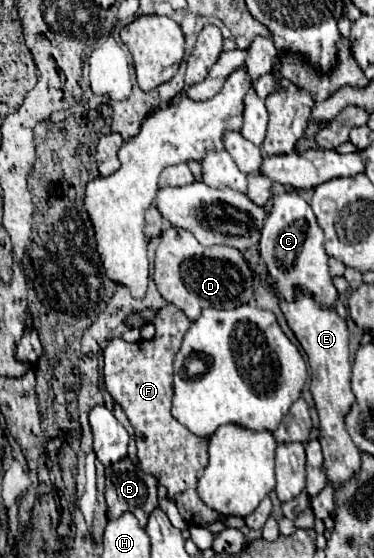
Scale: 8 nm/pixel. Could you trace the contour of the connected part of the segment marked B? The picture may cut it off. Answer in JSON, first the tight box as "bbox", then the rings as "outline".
{"bbox":[106,458,158,528],"outline":[[[128,458],[106,468],[106,504],[108,514],[118,518],[122,512],[132,512],[144,528],[150,512],[158,506],[158,480],[144,474]]]}

